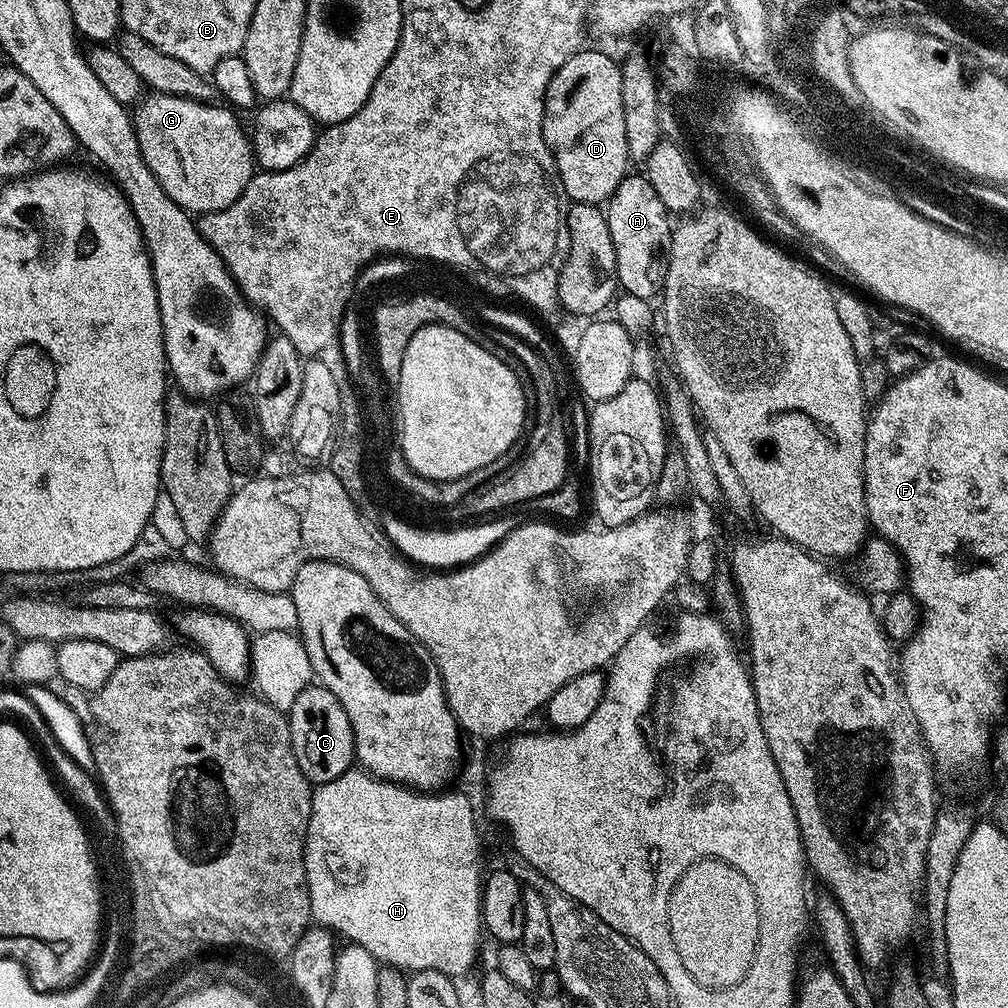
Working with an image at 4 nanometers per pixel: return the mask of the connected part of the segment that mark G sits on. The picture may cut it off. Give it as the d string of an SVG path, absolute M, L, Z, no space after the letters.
M158 92L145 95L134 108L136 137L146 166L150 166L154 178L162 190L166 190L168 197L189 214L217 212L230 206L239 198L242 190L246 190L254 175L249 133L240 129L235 116L237 113L231 107L219 108L218 105L216 102L203 104L200 100Z

